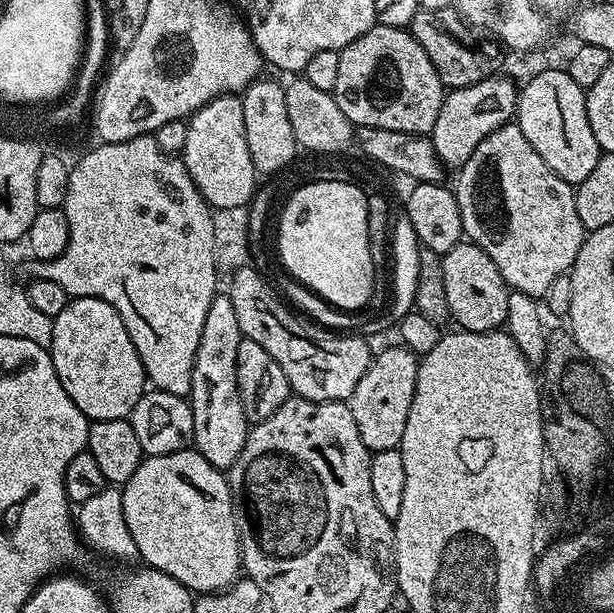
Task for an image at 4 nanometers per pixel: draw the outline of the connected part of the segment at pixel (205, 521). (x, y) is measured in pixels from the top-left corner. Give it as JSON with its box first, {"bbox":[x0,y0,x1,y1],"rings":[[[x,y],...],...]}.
{"bbox":[122,448,241,595],"rings":[[[195,448],[145,457],[138,464],[138,472],[123,483],[122,491],[126,525],[137,545],[139,557],[145,558],[151,569],[166,572],[166,576],[178,580],[178,584],[197,595],[226,590],[241,577],[240,537],[232,507],[232,489],[228,487],[227,477],[214,469]]]}

